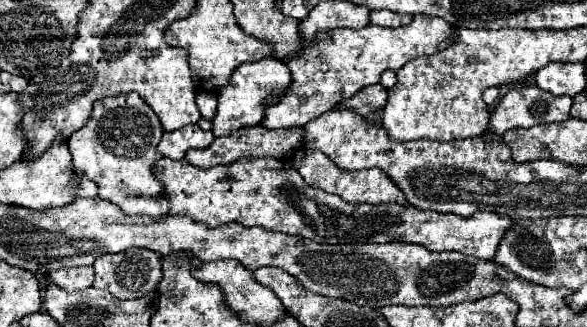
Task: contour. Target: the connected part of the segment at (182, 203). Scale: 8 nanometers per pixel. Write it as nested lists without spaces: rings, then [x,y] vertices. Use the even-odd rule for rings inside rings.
[[[162,157],[154,165],[154,175],[164,185],[170,201],[170,215],[186,215],[206,227],[218,227],[236,221],[244,227],[262,227],[278,233],[300,235],[316,243],[418,243],[432,251],[460,251],[476,259],[494,261],[498,241],[506,235],[512,221],[492,211],[478,211],[472,217],[442,215],[420,211],[412,205],[370,205],[346,203],[338,195],[310,187],[290,167],[288,161],[272,157],[238,159],[230,165],[198,169],[186,159],[174,161]]]

